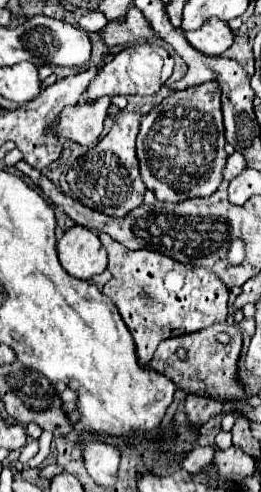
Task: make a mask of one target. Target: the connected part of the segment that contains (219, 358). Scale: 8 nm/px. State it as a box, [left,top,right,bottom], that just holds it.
[149,324,243,402]

